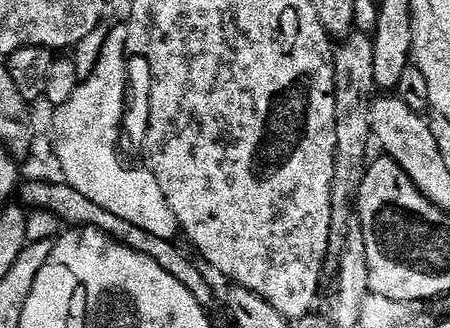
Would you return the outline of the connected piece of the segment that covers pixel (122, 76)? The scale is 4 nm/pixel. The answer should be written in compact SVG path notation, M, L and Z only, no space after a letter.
M112 27L105 38L101 58L97 58L97 66L93 66L93 74L79 81L69 102L56 107L53 137L64 171L62 179L73 186L73 190L81 190L89 202L97 202L97 206L109 210L109 214L117 214L117 218L125 218L125 222L141 226L141 230L156 238L175 240L181 229L173 210L169 210L169 202L165 202L165 194L161 194L161 186L157 186L155 176L125 170L121 160L116 159L116 127L125 98L129 95L127 60L127 28Z

